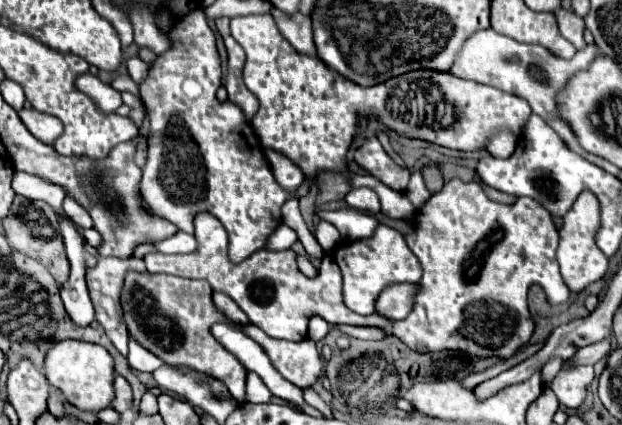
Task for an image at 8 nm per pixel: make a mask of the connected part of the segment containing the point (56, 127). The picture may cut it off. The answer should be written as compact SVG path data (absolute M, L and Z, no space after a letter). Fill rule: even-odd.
M32 108L20 110L20 120L24 122L24 126L30 130L30 134L34 138L38 138L40 142L44 142L48 146L52 146L56 142L56 138L64 132L64 126L58 118L42 114Z

